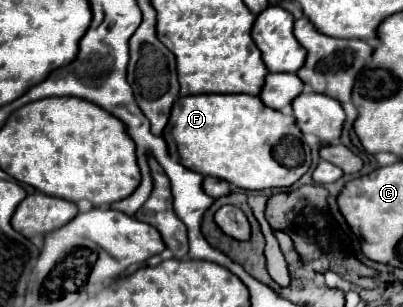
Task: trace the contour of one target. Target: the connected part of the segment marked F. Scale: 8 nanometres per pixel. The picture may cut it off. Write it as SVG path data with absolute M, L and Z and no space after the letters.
M196 94L178 98L172 106L170 122L164 128L164 140L168 144L170 154L182 166L204 176L226 180L246 190L292 186L310 168L310 148L302 142L302 132L298 130L294 118L264 106L260 98L248 94Z

